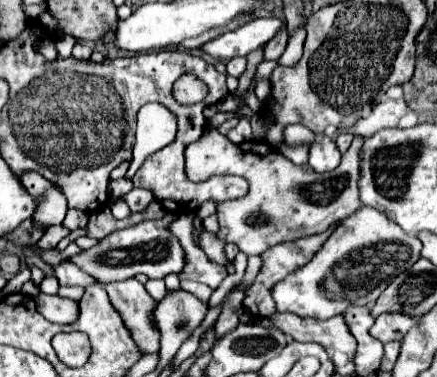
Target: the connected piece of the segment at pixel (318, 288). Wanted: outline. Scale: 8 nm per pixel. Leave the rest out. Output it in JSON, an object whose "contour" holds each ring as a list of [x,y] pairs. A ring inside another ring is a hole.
{"contour":[[[363,207],[341,223],[313,261],[293,271],[273,287],[277,311],[289,311],[299,317],[329,319],[341,315],[347,307],[369,305],[369,293],[407,271],[407,267],[419,259],[419,251],[421,241],[415,235],[405,233],[381,211]]]}

